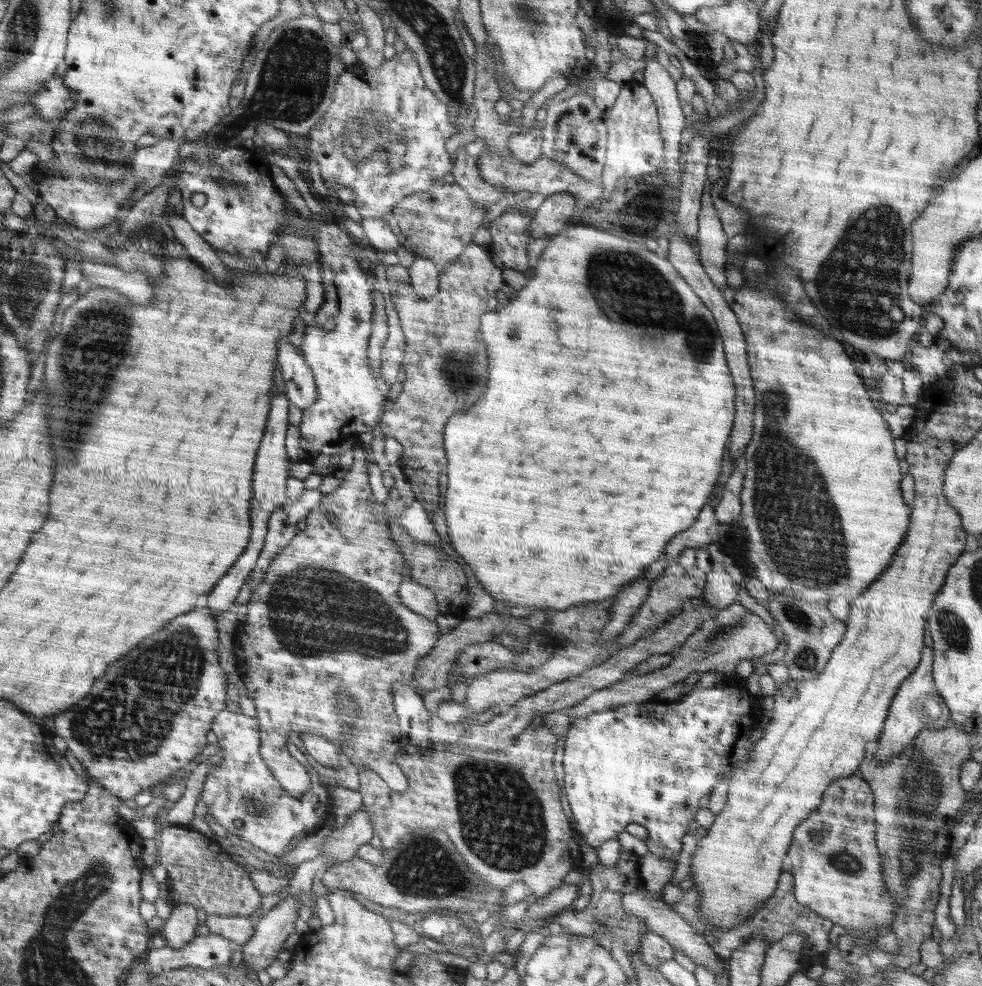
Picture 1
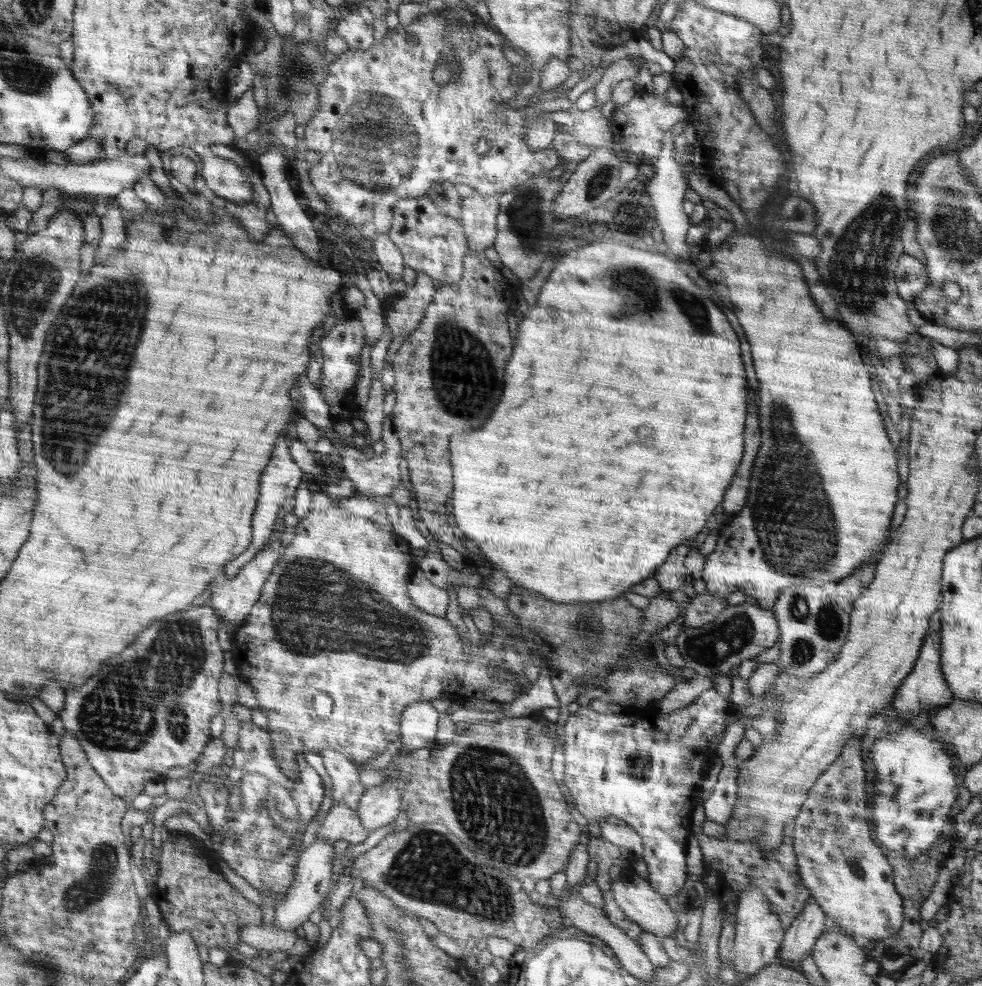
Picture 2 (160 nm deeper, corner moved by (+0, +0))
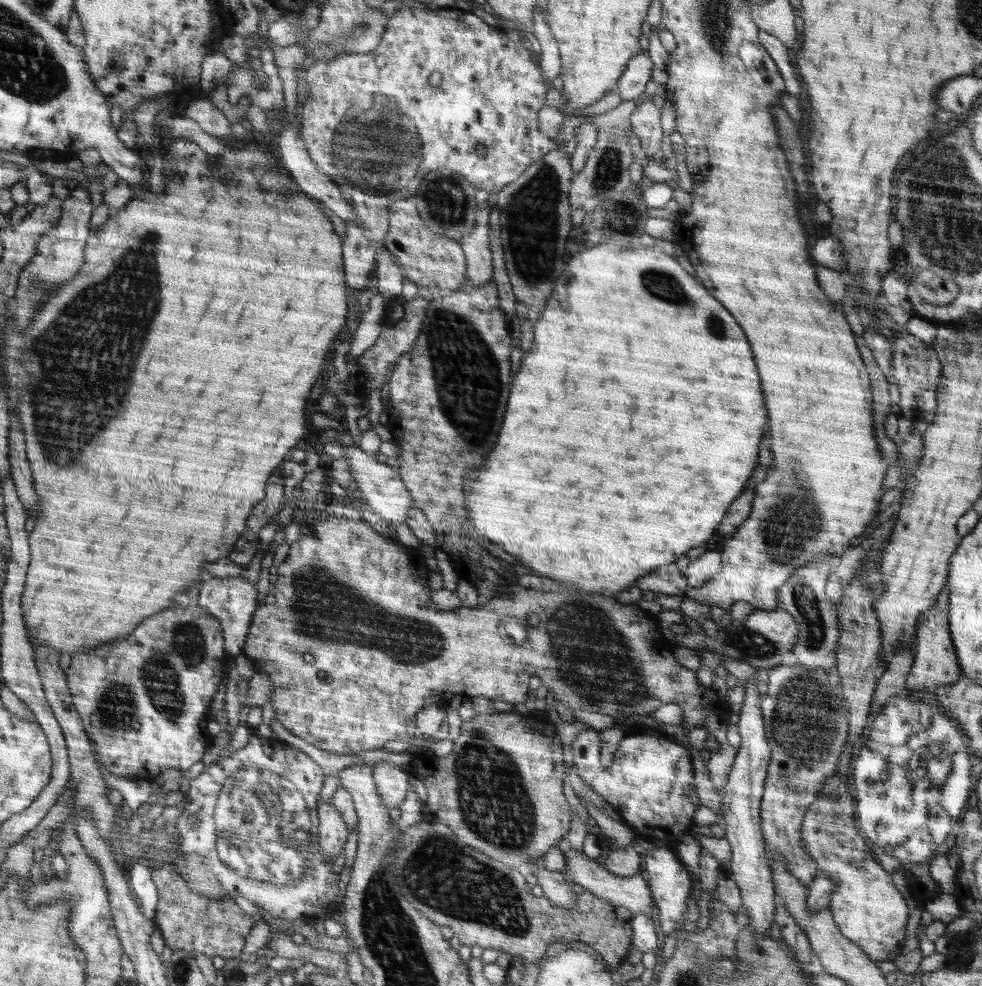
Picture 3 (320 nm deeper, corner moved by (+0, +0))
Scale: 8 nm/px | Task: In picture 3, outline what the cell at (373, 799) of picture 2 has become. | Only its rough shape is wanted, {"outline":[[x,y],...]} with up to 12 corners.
{"outline":[[383,761],[373,767],[376,794],[388,810],[408,796],[413,770]]}

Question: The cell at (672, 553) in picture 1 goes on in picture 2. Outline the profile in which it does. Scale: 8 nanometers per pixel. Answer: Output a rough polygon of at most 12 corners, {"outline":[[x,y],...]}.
{"outline":[[688,542],[660,565],[653,577],[662,590],[686,589]]}

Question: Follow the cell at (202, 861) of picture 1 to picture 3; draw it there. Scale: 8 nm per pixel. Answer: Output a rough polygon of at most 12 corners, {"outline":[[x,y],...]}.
{"outline":[[166,861],[152,918],[170,950],[231,964],[255,925],[234,899],[204,899]]}

